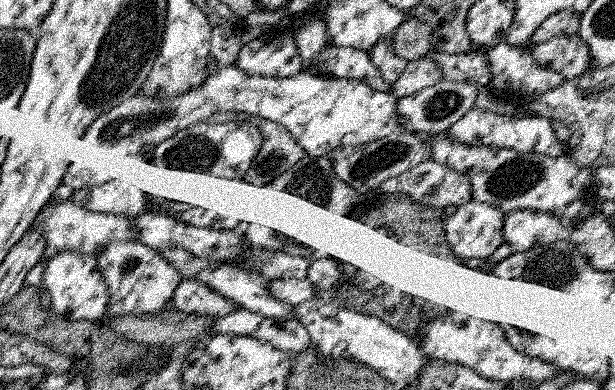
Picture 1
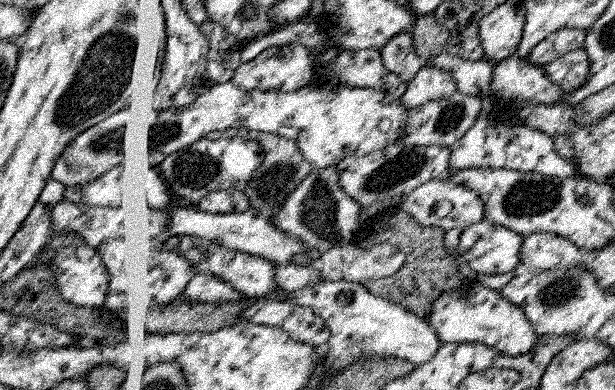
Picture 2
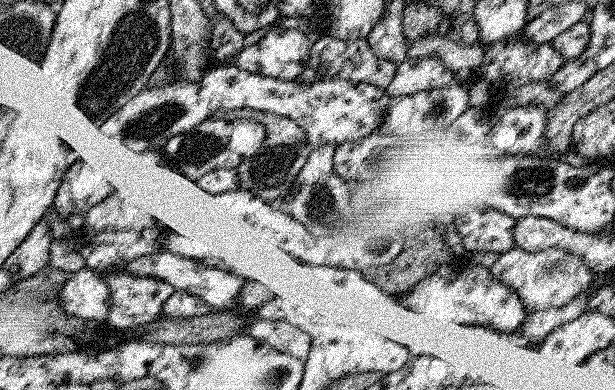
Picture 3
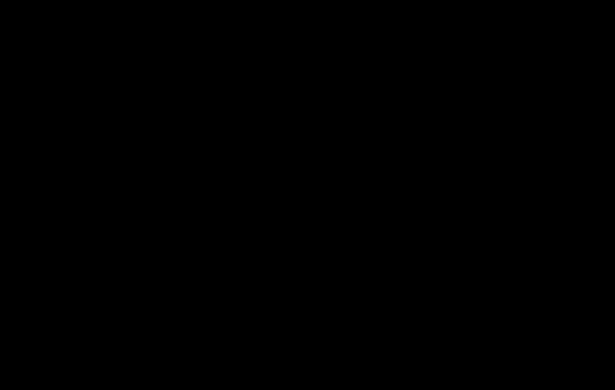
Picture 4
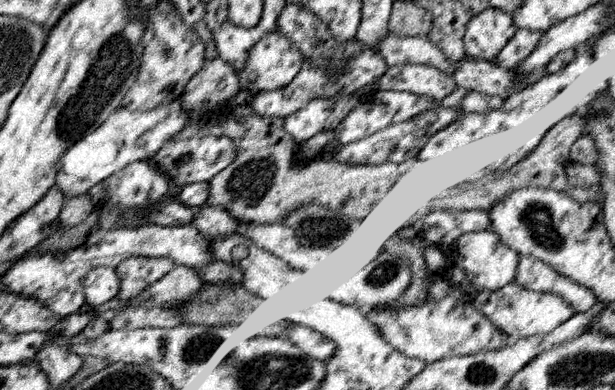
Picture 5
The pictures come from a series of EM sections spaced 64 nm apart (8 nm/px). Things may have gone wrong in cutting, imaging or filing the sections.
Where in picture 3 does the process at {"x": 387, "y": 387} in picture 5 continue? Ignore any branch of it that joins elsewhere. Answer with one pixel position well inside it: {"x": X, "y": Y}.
{"x": 345, "y": 342}

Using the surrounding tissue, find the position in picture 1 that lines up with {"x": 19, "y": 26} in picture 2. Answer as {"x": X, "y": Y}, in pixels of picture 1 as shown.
{"x": 41, "y": 8}

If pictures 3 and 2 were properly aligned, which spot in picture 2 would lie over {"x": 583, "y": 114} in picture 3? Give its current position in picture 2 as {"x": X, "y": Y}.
{"x": 582, "y": 131}

